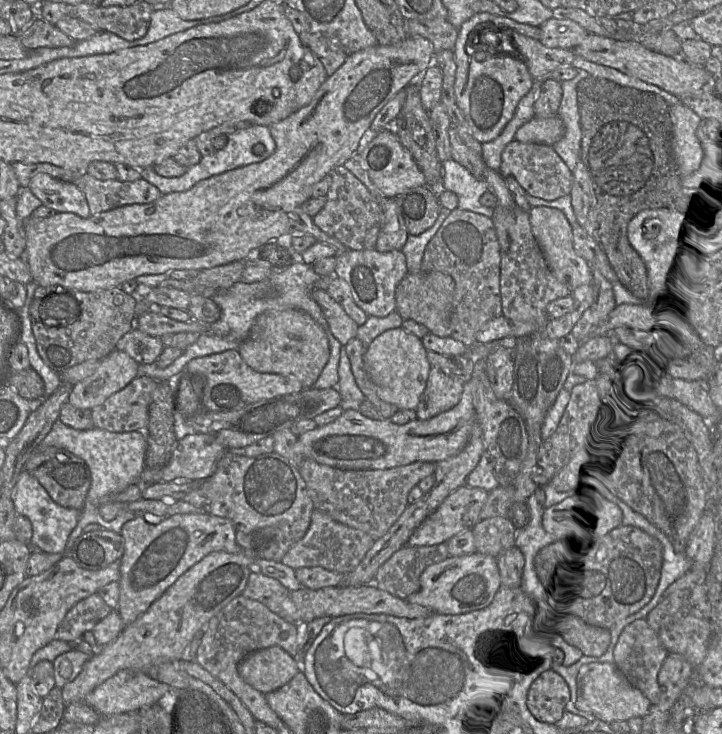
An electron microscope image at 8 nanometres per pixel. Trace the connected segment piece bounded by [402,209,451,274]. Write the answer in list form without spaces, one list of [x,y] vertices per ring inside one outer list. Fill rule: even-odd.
[[[441,209],[438,219],[430,229],[417,236],[409,234],[407,242],[402,248],[402,252],[406,257],[409,273],[417,274],[422,272],[421,266],[425,249],[432,238],[437,234],[450,213],[450,210]]]

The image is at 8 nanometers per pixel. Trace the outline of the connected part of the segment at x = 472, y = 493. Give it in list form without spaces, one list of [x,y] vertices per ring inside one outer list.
[[[460,486],[431,513],[410,536],[408,546],[432,546],[472,530],[488,493],[481,488]]]

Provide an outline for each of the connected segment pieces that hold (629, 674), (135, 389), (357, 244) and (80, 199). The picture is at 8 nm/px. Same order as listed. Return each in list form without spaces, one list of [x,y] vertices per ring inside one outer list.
[[[638,619],[625,626],[613,651],[614,664],[652,704],[657,704],[660,698],[658,674],[667,655],[667,650],[646,619]]]
[[[137,376],[126,387],[91,410],[94,426],[110,432],[146,431],[149,406],[158,382]]]
[[[344,165],[334,167],[329,175],[332,177],[332,184],[326,195],[326,203],[313,217],[313,223],[350,250],[374,249],[384,222],[380,204]]]
[[[47,174],[35,176],[28,189],[43,203],[59,213],[74,213],[81,218],[91,217],[82,191],[72,182],[63,182]]]

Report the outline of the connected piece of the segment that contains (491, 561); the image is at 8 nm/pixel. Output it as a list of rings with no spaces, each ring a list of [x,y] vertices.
[[[475,552],[449,556],[427,567],[420,577],[420,588],[406,600],[427,607],[437,614],[465,614],[488,607],[501,587],[497,558]]]

